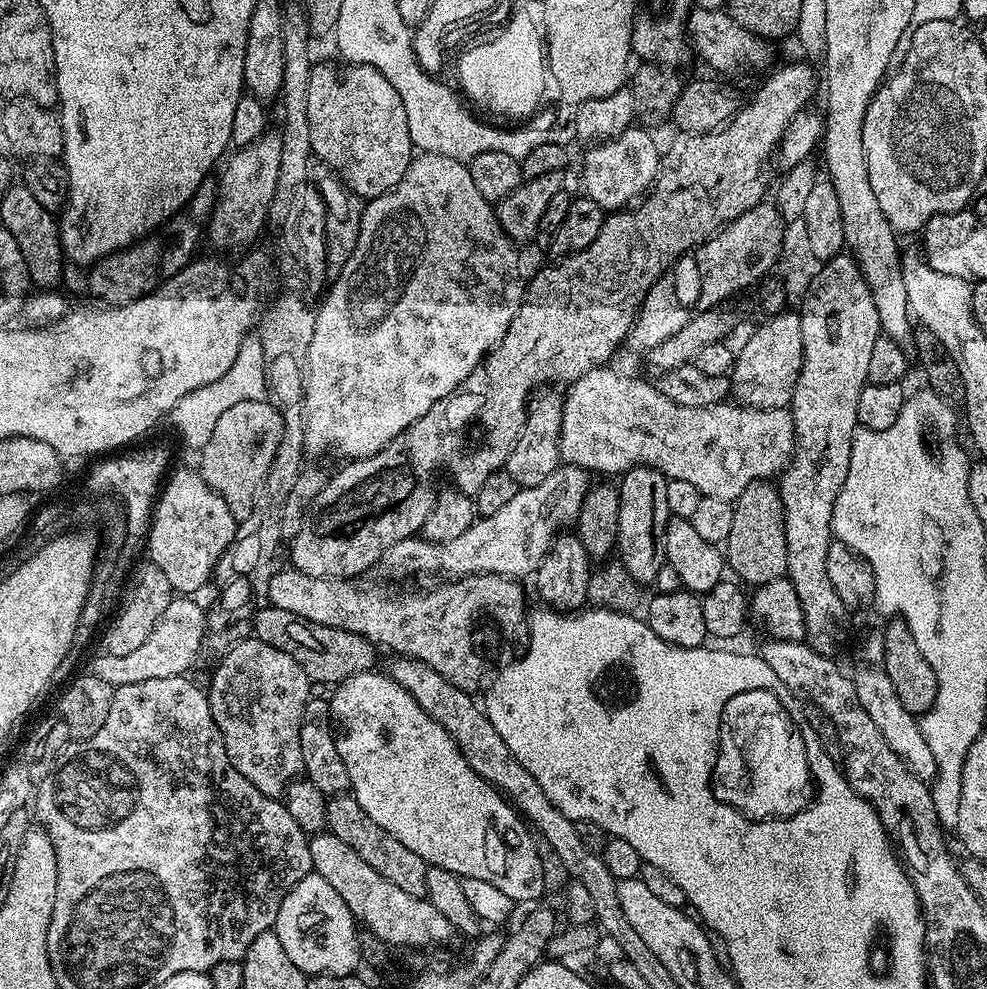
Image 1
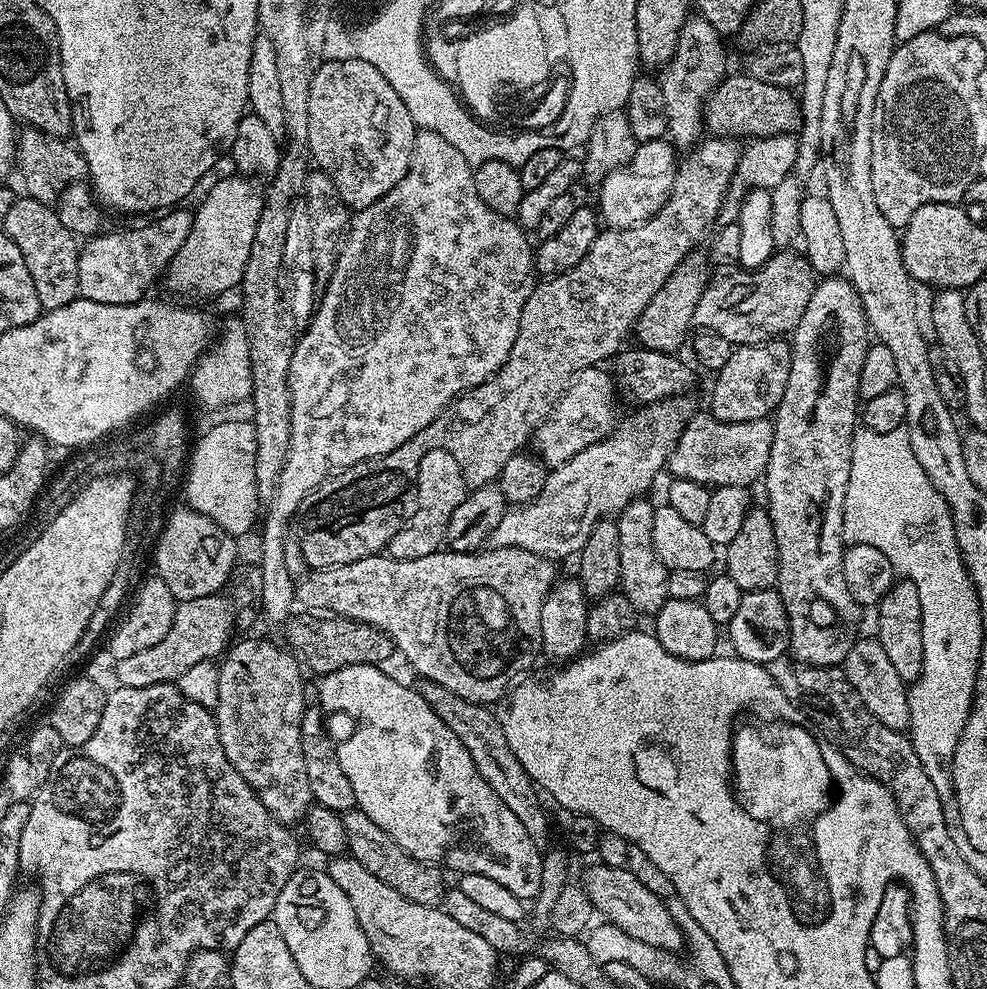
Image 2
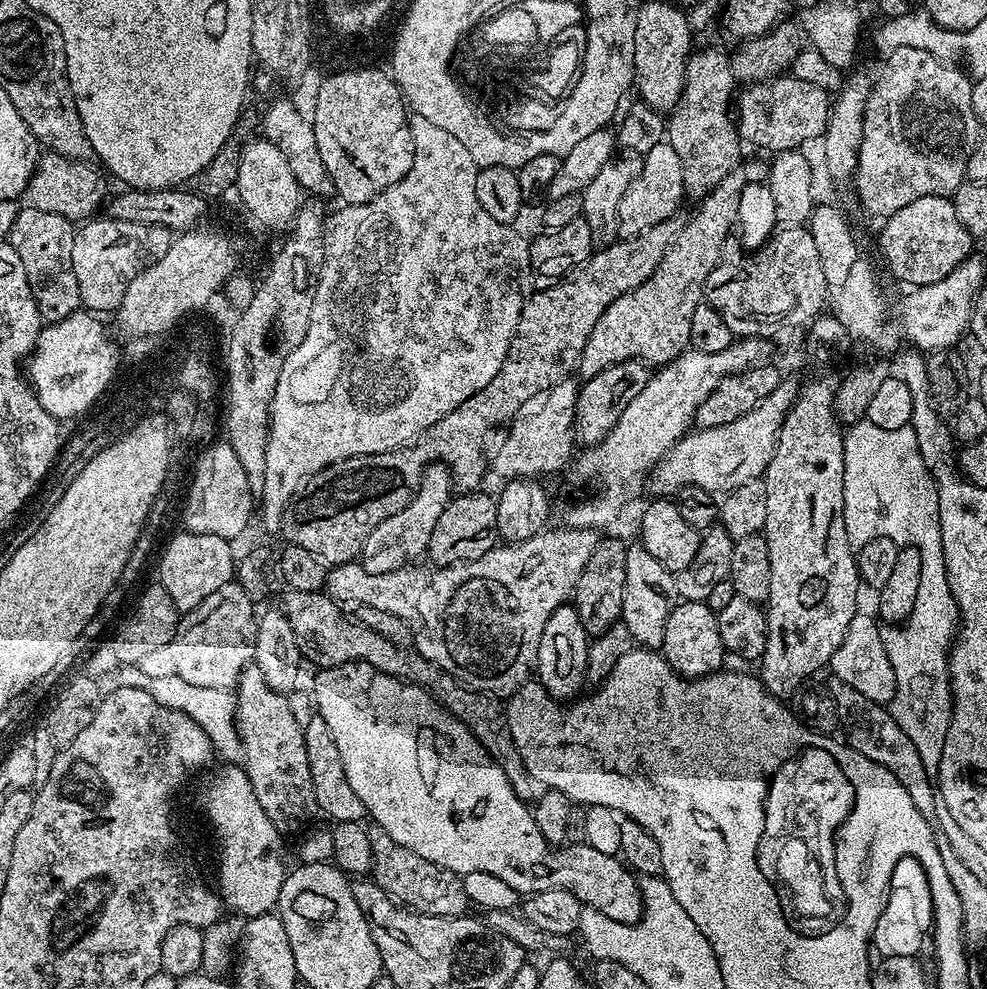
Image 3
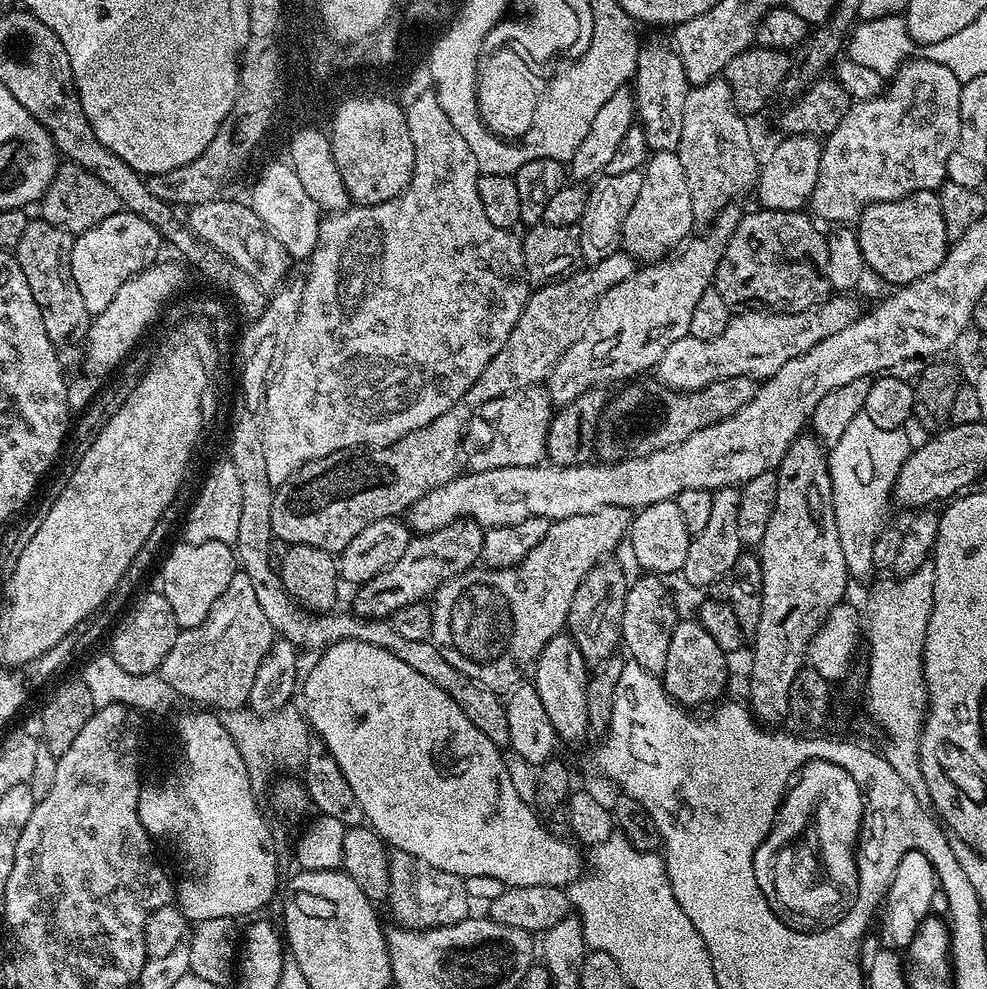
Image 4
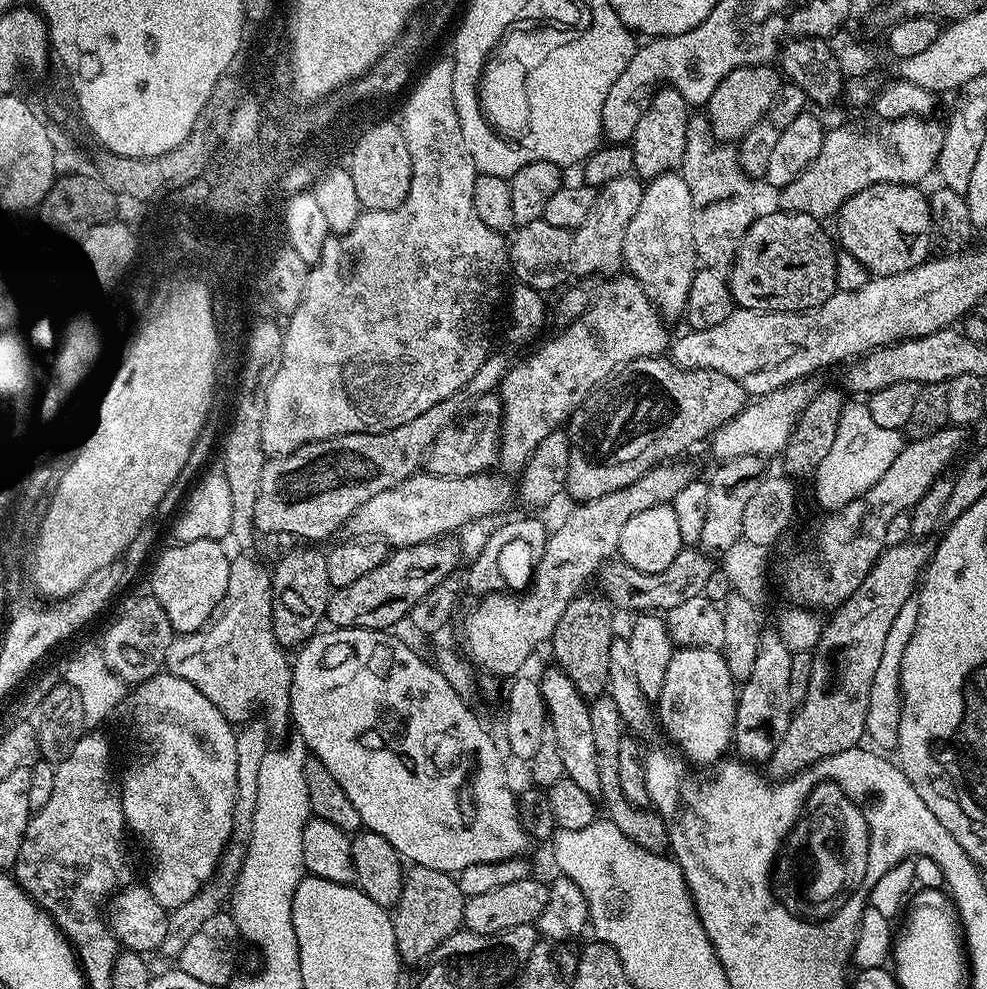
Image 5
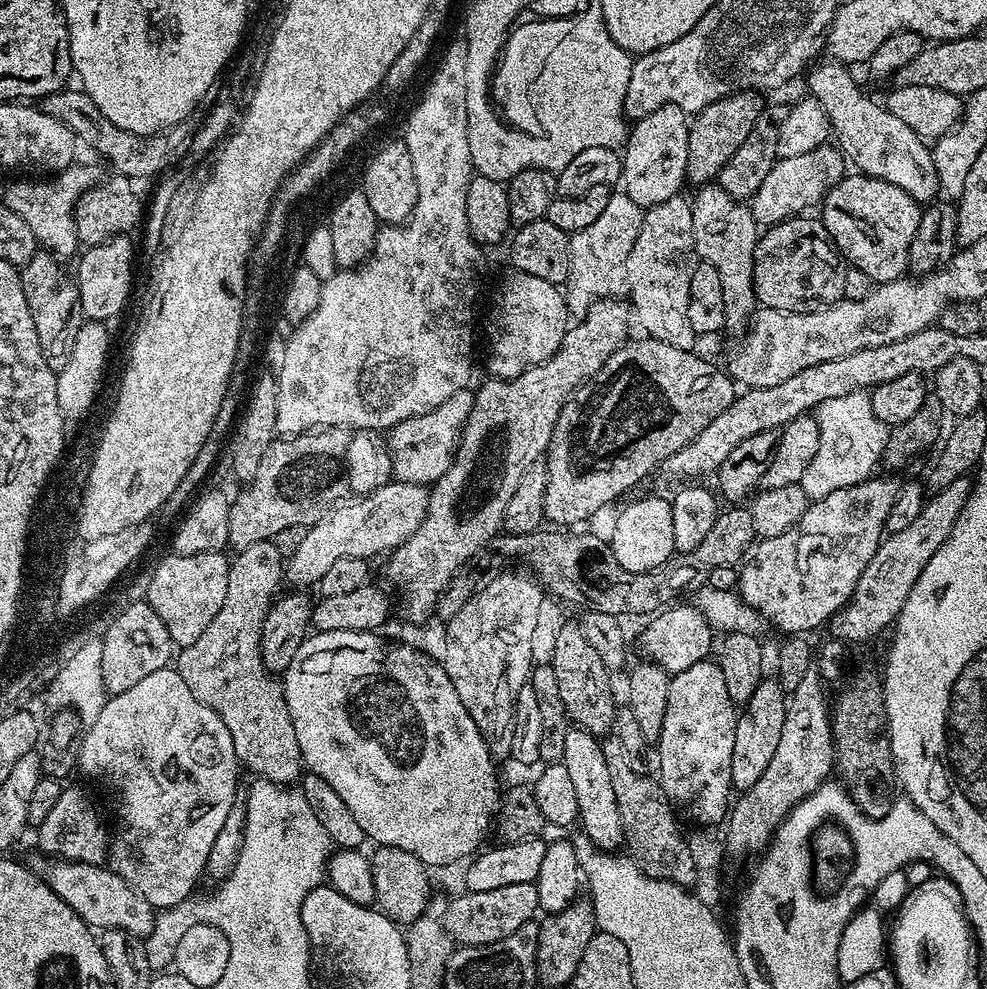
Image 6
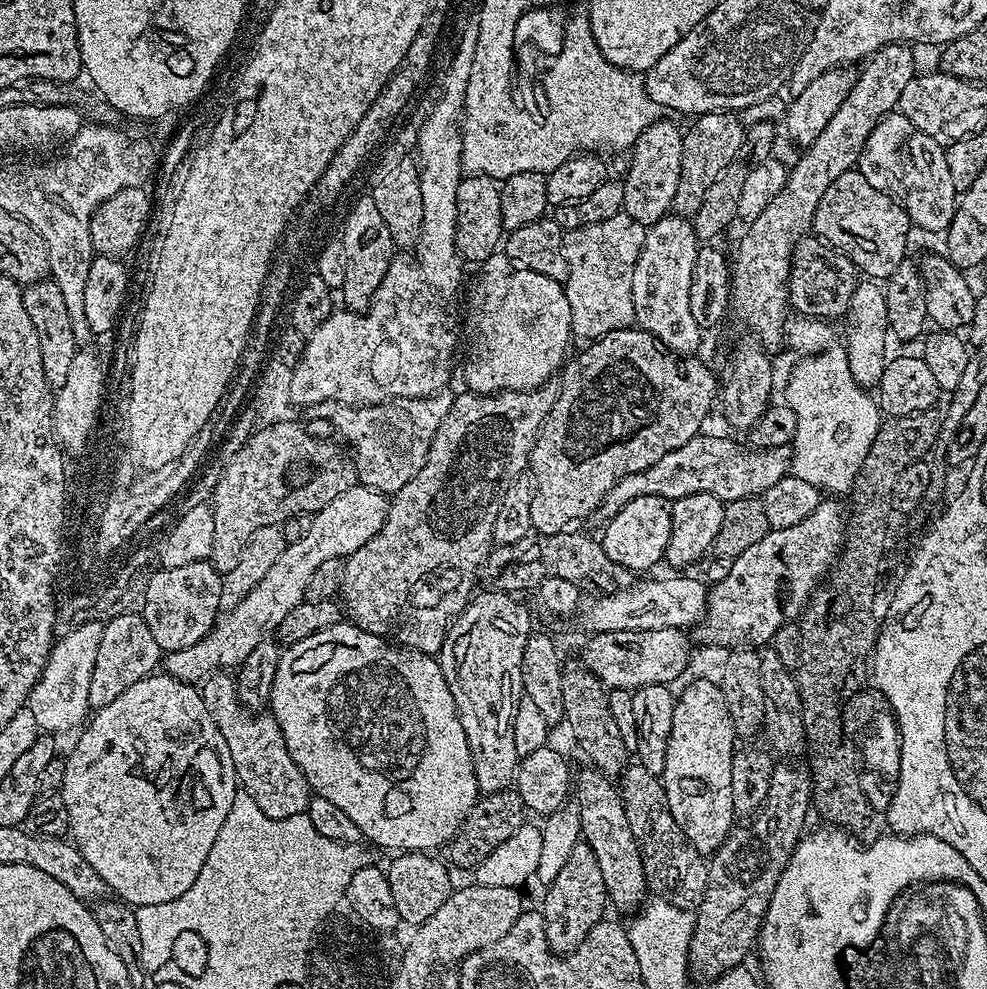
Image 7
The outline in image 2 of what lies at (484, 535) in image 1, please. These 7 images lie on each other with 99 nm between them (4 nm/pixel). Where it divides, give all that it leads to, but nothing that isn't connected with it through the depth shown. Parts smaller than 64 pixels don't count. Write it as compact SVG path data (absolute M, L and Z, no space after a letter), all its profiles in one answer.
M688 394L667 396L665 400L648 402L640 407L644 408L638 409L633 416L625 420L623 417L605 440L586 446L586 450L582 450L582 454L574 454L570 462L551 469L546 486L542 486L542 494L533 496L529 504L521 504L505 512L502 522L498 522L498 530L494 530L491 547L530 550L553 562L560 561L562 556L575 557L582 546L586 546L586 538L590 538L590 530L594 530L598 521L619 516L629 502L641 499L647 493L644 491L655 482L656 475L665 471L668 457L676 449L694 409Z

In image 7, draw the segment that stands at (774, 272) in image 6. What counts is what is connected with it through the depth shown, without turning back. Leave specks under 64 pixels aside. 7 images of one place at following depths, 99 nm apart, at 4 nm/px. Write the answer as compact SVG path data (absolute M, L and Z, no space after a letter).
M806 234L796 243L792 255L792 269L788 279L788 302L793 309L796 308L804 318L833 318L843 317L850 306L850 298L854 298L854 290L858 283L858 269L852 264L849 256L844 256L837 248L830 247L815 234Z

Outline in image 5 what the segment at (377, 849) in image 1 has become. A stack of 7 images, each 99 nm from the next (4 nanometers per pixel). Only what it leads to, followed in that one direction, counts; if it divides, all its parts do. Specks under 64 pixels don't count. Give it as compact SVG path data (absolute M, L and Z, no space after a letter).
M412 864L405 871L400 897L390 912L396 949L405 965L427 961L443 940L461 931L465 899L451 872L430 870L430 866L421 864Z

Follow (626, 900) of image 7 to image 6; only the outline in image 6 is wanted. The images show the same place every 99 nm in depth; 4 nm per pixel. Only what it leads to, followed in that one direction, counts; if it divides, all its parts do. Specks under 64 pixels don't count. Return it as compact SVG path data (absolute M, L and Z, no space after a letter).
M572 726L566 734L563 759L570 783L578 797L579 827L584 827L588 844L601 850L616 850L625 843L622 814L618 812L618 797L614 794L614 782L610 782L610 766L606 766L606 754L602 754L602 743L593 733Z

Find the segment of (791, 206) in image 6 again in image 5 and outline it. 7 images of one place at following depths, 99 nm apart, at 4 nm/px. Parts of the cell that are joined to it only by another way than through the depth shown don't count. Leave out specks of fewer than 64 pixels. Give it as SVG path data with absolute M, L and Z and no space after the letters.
M906 116L897 120L885 120L879 126L880 136L876 132L863 132L860 128L831 128L824 133L822 150L794 182L779 189L779 207L786 212L801 212L817 218L835 217L836 213L854 194L866 190L875 184L915 184L919 185L929 175L935 173L938 154L942 150L944 138L943 123L927 116Z

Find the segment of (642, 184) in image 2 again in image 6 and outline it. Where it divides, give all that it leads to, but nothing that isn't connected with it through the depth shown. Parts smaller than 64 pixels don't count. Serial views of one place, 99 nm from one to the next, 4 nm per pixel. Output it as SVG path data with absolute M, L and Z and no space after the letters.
M683 195L675 196L645 211L638 238L634 238L634 250L626 258L626 274L635 323L637 320L651 339L691 352L697 347L698 337L690 326L690 278L698 257L692 233L692 206L684 199Z

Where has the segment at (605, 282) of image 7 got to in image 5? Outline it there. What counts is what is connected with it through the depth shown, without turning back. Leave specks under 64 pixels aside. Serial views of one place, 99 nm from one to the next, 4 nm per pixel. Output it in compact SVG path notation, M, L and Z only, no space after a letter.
M632 174L614 178L614 182L600 185L590 218L586 218L586 222L582 222L582 226L572 233L574 242L572 267L577 277L580 275L608 278L621 271L626 226L630 226L630 218L634 218L638 206L642 206L644 190L645 185Z

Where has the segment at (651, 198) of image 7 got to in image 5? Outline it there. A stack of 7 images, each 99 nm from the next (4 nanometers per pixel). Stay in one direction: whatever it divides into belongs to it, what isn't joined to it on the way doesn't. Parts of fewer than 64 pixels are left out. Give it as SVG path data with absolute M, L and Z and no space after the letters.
M665 86L653 94L650 106L642 118L638 118L638 126L630 141L632 166L637 177L651 178L679 169L686 154L689 115L690 105L678 90Z

